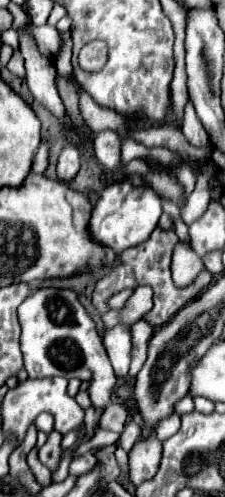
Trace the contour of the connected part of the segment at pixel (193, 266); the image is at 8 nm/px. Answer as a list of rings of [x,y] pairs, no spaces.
[[[179,242],[175,246],[175,252],[173,252],[173,264],[171,264],[171,272],[173,272],[173,282],[181,288],[189,286],[197,274],[203,270],[203,262],[201,258],[193,252],[191,246]]]

